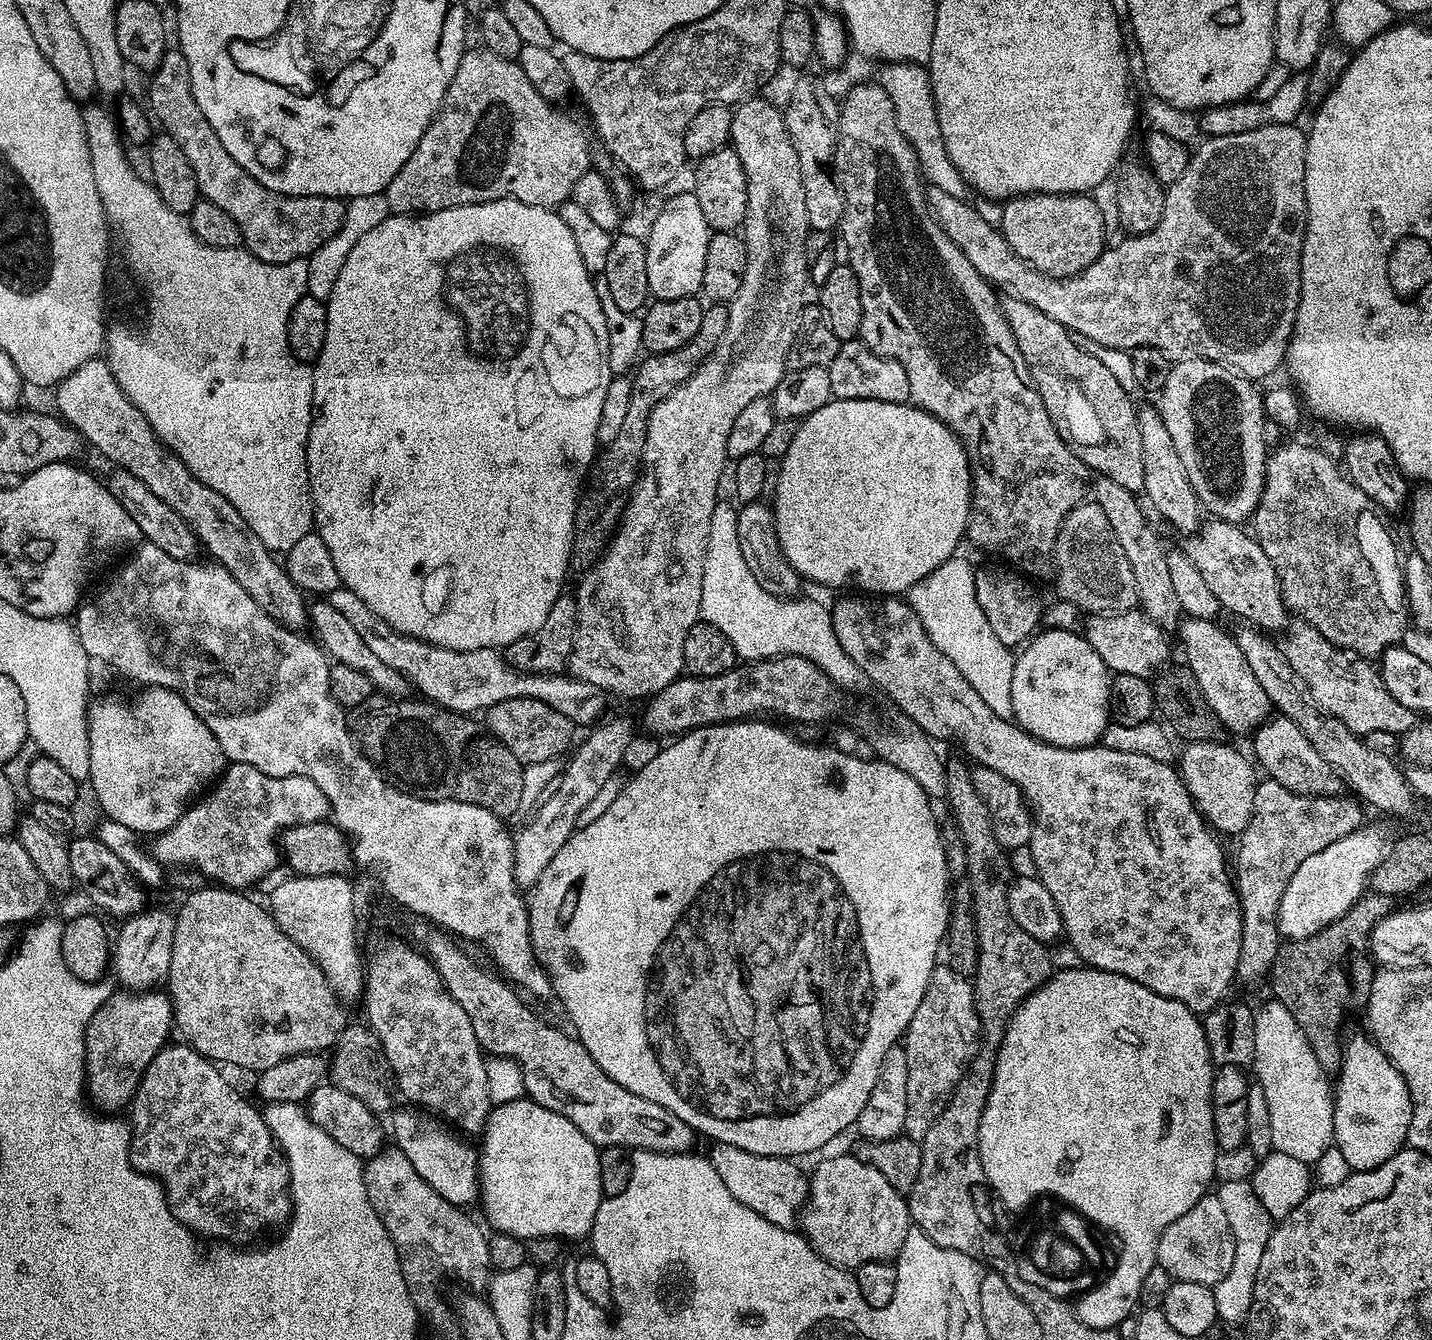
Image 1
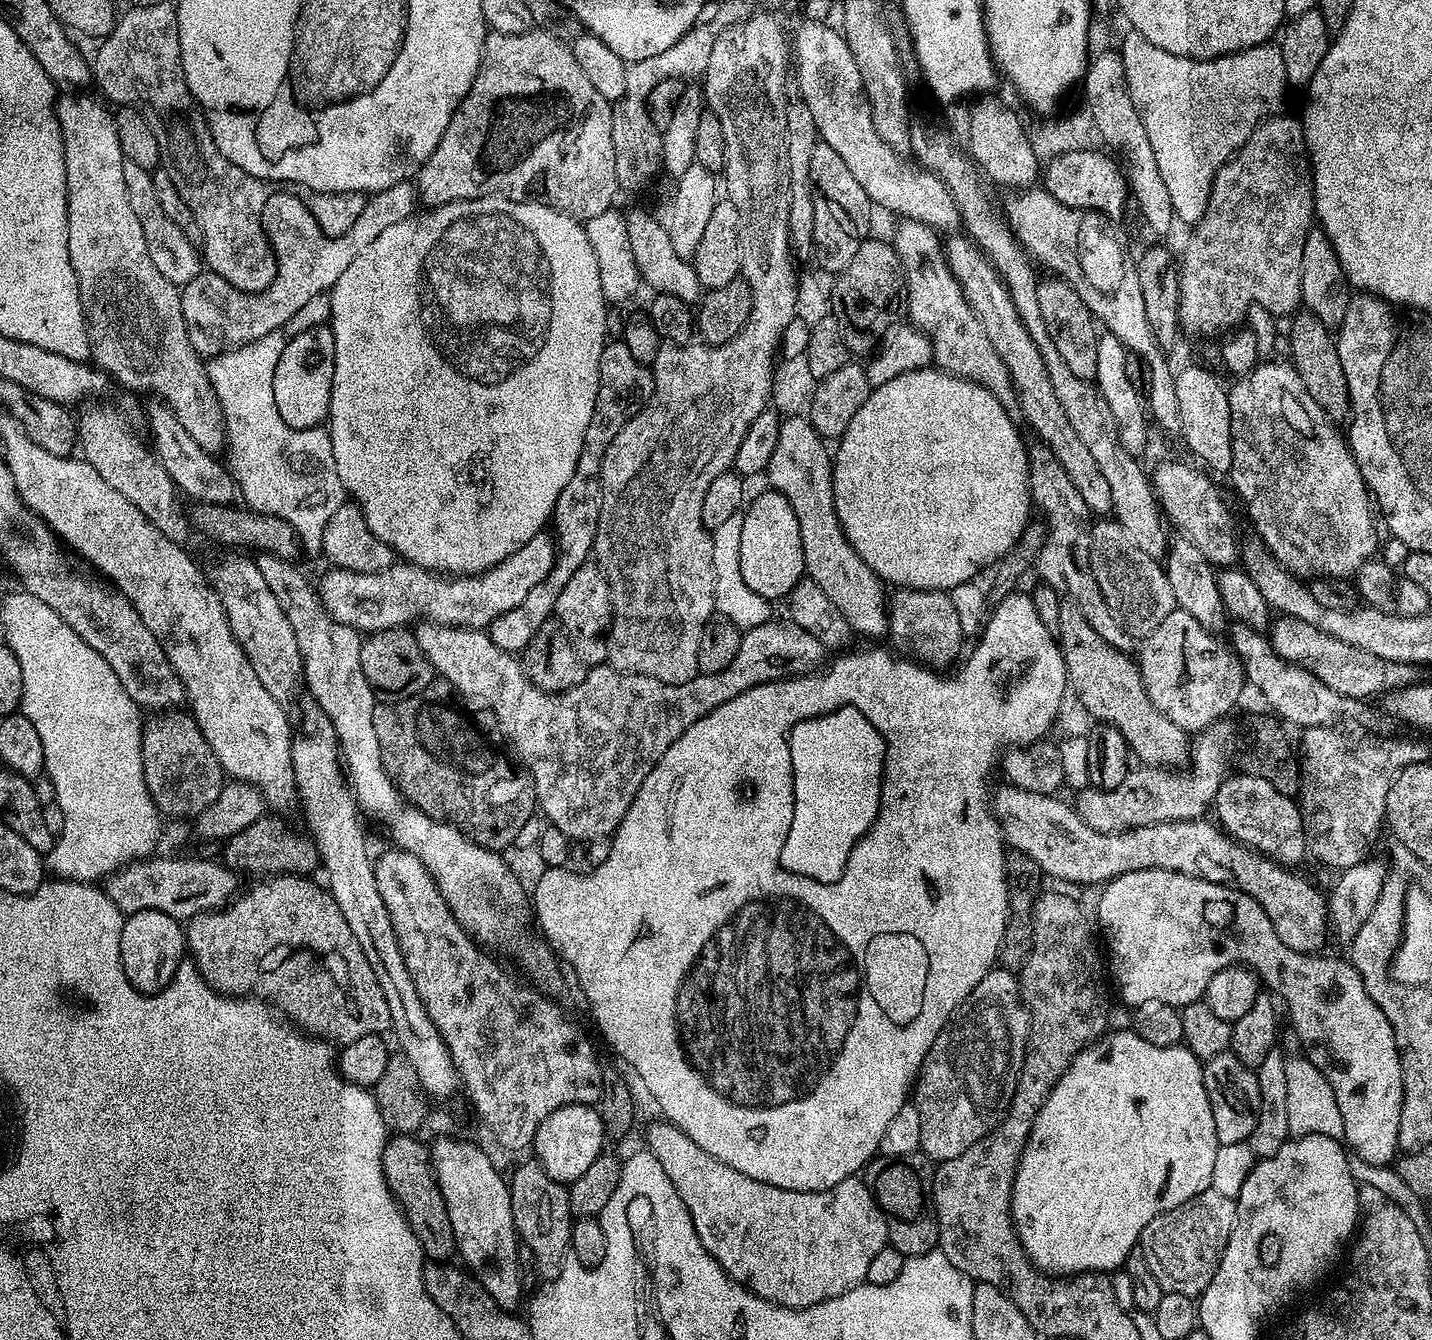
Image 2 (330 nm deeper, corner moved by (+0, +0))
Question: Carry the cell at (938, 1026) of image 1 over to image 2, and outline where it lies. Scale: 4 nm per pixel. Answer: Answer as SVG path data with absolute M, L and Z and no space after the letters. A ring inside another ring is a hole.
M994 966L986 974L986 978L976 981L974 990L970 990L970 994L961 1002L955 1012L952 1013L951 1020L939 1034L934 1038L934 1046L930 1046L930 1050L926 1054L926 1058L922 1062L920 1071L916 1073L916 1082L914 1085L914 1103L918 1110L918 1118L922 1118L922 1138L920 1139L920 1151L933 1162L943 1162L950 1158L958 1158L958 1154L962 1154L962 1150L970 1150L970 1146L974 1146L974 1142L978 1142L986 1134L990 1134L1001 1119L1002 1113L1011 1105L1012 1095L1016 1089L1016 1080L1020 1077L1020 1067L1024 1061L1024 1048L1028 1045L1028 1015L1027 1008L1020 998L1020 981L1017 973L1011 972L1008 968Z

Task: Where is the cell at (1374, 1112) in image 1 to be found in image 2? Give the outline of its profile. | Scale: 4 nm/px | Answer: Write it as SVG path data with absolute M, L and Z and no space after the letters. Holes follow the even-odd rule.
M1157 868L1134 870L1115 876L1099 892L1100 901L1096 904L1094 920L1099 935L1100 932L1104 935L1104 944L1108 947L1106 964L1110 969L1115 995L1117 992L1125 1000L1125 1005L1137 1006L1146 1002L1175 1006L1195 1004L1203 997L1210 978L1218 974L1218 970L1237 966L1251 968L1269 993L1284 999L1288 1016L1296 1027L1296 1036L1304 1047L1303 1055L1326 1078L1326 1082L1330 1082L1338 1110L1342 1114L1343 1143L1350 1149L1351 1155L1371 1164L1385 1166L1397 1159L1403 1098L1399 1048L1386 1014L1382 1014L1378 1003L1370 998L1362 978L1347 959L1335 960L1325 954L1290 950L1290 946L1286 946L1286 942L1274 934L1274 926L1270 926L1266 910L1262 910L1254 898L1242 894L1236 888L1227 888L1225 884L1204 880L1201 876L1187 876Z

